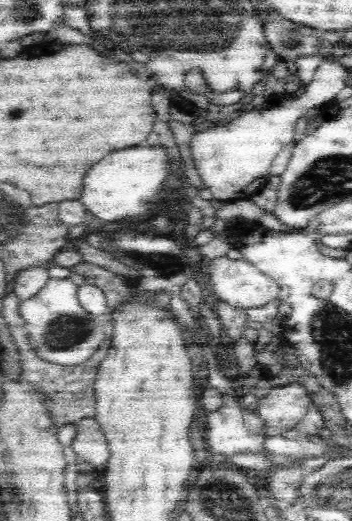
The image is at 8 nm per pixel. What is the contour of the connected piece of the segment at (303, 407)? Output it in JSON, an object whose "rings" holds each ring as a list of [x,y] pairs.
{"rings":[[[301,383],[272,388],[252,407],[263,423],[265,434],[283,436],[304,419],[310,405],[310,395]]]}

